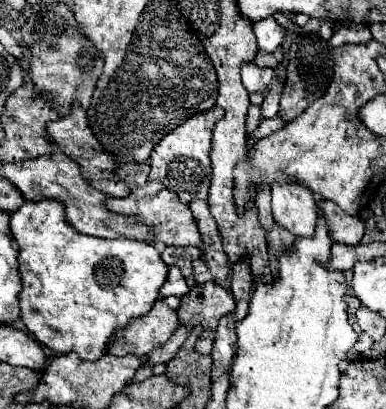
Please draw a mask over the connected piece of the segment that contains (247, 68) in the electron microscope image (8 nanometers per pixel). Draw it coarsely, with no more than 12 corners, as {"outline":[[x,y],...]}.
{"outline":[[255,63],[241,67],[249,93],[265,93],[275,73]]}

